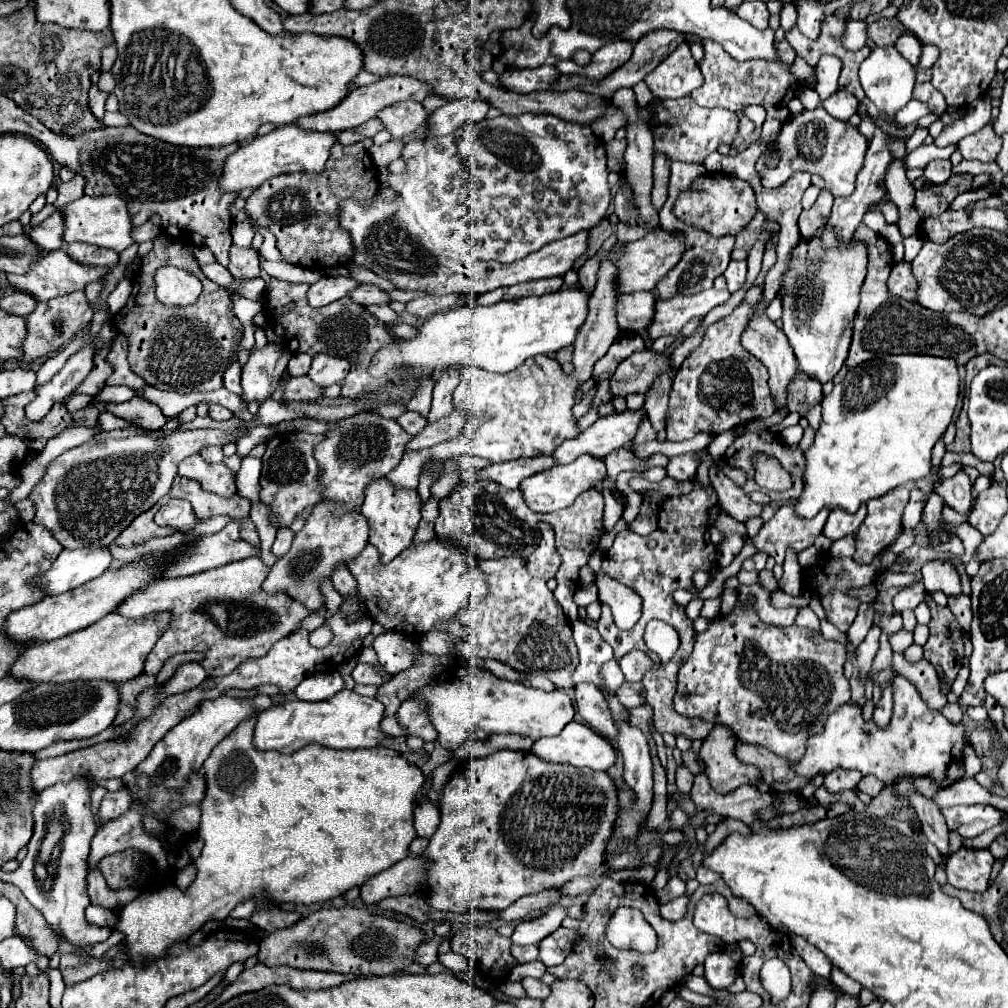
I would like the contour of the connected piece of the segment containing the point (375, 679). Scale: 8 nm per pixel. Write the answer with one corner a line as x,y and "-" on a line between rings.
357,664
355,670
351,672
351,676
357,684
375,684
375,686
379,686
381,682
387,682
391,678
391,674
377,672
375,668
369,668
369,664

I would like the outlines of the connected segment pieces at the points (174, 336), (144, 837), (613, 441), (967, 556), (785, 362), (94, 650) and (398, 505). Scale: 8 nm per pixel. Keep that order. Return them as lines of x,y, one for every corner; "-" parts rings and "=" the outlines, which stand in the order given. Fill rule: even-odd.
165,234
153,240
153,244
153,250
143,258
139,272
133,276
133,292
121,310
121,316
113,318
113,328
127,336
127,360
131,370
159,390
173,390
179,394
219,390
223,386
223,372
235,362
243,340
243,322
233,312
231,294
201,272
193,256
193,244
181,244
-
165,264
185,268
201,280
203,292
197,304
169,308
155,298
153,274
=
139,802
135,808
129,808
117,820
109,820
109,824
105,822
93,836
89,866
95,866
101,858
109,854
135,848
153,856
161,868
167,868
167,854
161,854
161,844
151,832
147,832
147,828
143,826
143,818
143,802
=
645,408
601,416
577,438
565,440
565,444
561,444
561,448
557,448
553,456
557,456
559,464
569,464
581,454
605,458
613,450
619,450
621,446
631,442
645,418
647,418
=
959,524
959,526
945,526
947,530
949,528
953,528
953,532
963,540
963,544
965,544
965,552
961,556
961,560
967,564
969,560
973,557
973,552
977,550
977,544
981,544
983,542
983,536
971,526
971,524
=
763,314
763,316
753,316
741,342
749,352
753,352
753,356
757,356
769,368
769,388
777,404
777,410
787,408
787,386
793,382
797,374
797,360
793,360
793,348
789,348
789,340
785,340
785,334
=
169,612
153,614
143,620
129,620
121,614
109,614
103,620
83,630
71,632
57,640
33,644
13,664
11,674
19,678
41,682
69,682
69,680
99,680
107,678
113,682
127,682
139,676
145,668
145,658
157,644
159,636
169,628
=
381,478
381,480
373,480
373,484
365,488
365,502
361,506
361,512
367,516
371,526
369,544
379,548
381,562
387,564
413,542
417,524
421,520
421,498
417,490
397,488
391,480

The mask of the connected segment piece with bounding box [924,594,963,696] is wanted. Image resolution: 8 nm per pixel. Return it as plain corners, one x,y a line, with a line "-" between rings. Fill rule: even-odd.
926,594
924,598
931,609
925,660
943,668
941,694
945,696
951,690
959,668
963,666
963,640
959,632
959,622
955,620
953,612
947,606
936,610
937,605
930,594

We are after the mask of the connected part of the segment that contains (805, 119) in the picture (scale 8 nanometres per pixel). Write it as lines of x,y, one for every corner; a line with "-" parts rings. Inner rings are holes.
823,108
803,110
797,116
791,116
773,142
773,156
777,156
777,166
769,168
769,150
757,160
757,172
761,174
761,184
765,188
781,186
795,172
819,174
825,180
825,188
833,196
849,196
853,192
853,180
863,164
863,156
869,142
865,136
853,128
849,122
841,122
827,114

